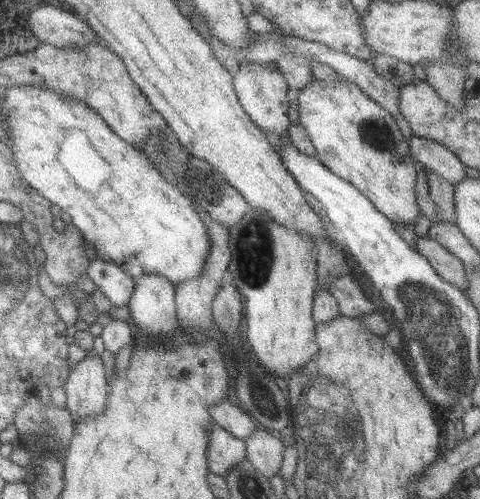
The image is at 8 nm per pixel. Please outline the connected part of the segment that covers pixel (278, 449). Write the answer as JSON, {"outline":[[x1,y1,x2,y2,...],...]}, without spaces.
{"outline":[[255,429,244,441,246,458,253,466,268,479,277,475,286,448,280,435,270,434,269,430]]}

